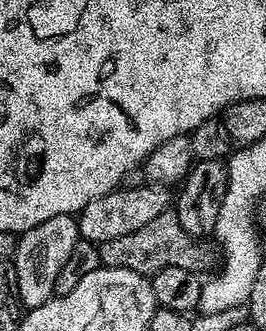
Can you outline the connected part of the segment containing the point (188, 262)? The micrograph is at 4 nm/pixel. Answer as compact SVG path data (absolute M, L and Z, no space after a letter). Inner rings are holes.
M169 209L129 235L101 242L98 254L101 257L101 266L105 268L120 267L136 271L145 277L153 276L170 266L196 273L204 265L204 253L197 245L199 244L180 225L175 210Z

